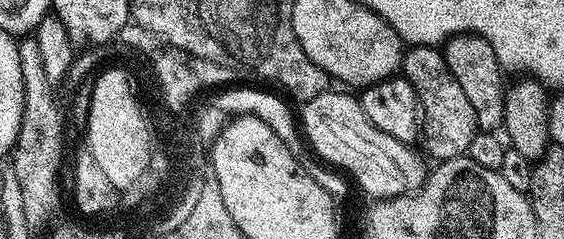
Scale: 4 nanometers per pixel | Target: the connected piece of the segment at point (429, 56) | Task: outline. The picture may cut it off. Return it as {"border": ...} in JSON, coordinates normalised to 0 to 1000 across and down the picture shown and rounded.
{"border":[[[723,192],[716,218],[713,318],[730,356],[732,397],[748,464],[754,636],[768,644],[775,682],[828,649],[848,556],[840,452],[833,452],[833,418],[826,418],[812,335],[805,335],[785,222],[770,192]]]}

